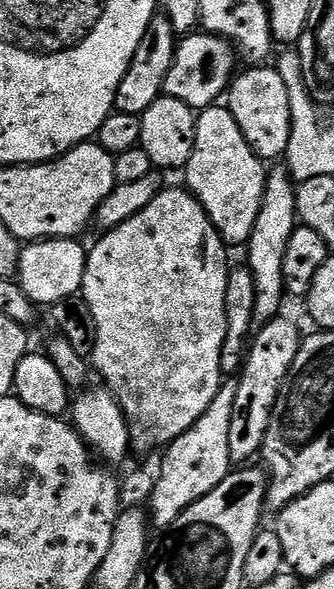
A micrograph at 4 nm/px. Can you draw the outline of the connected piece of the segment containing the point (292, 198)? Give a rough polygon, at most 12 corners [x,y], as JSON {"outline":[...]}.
{"outline":[[285,167],[266,175],[245,250],[256,279],[255,322],[283,312],[284,255],[299,228]]}

